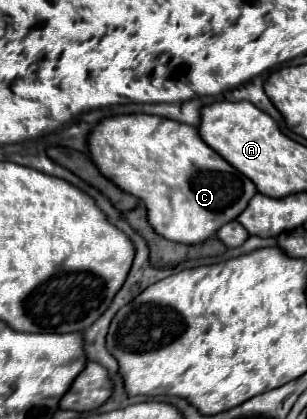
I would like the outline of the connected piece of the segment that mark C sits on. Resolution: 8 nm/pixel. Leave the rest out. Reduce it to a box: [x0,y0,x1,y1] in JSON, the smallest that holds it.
[88,115,258,243]

